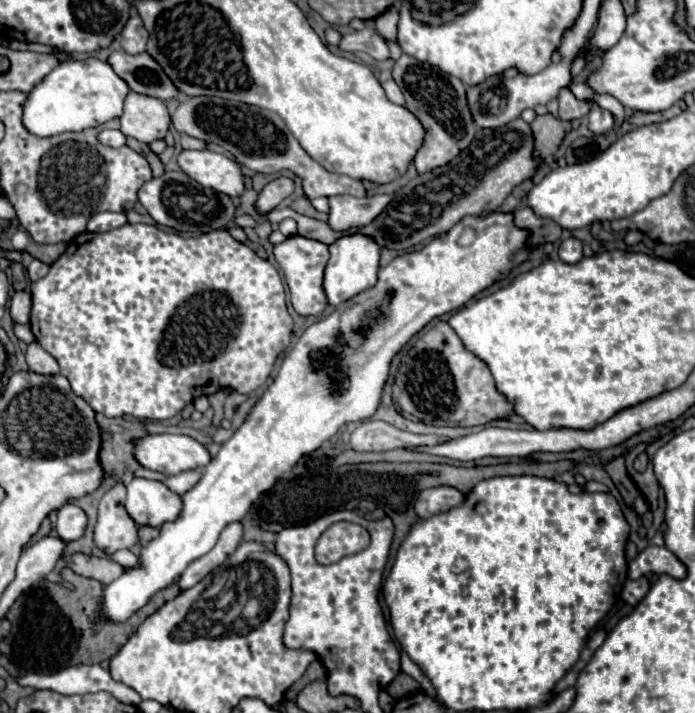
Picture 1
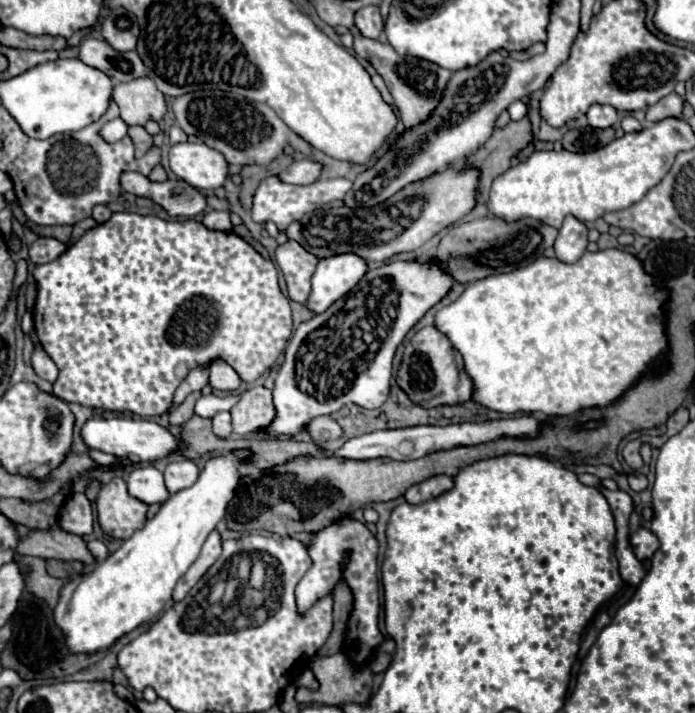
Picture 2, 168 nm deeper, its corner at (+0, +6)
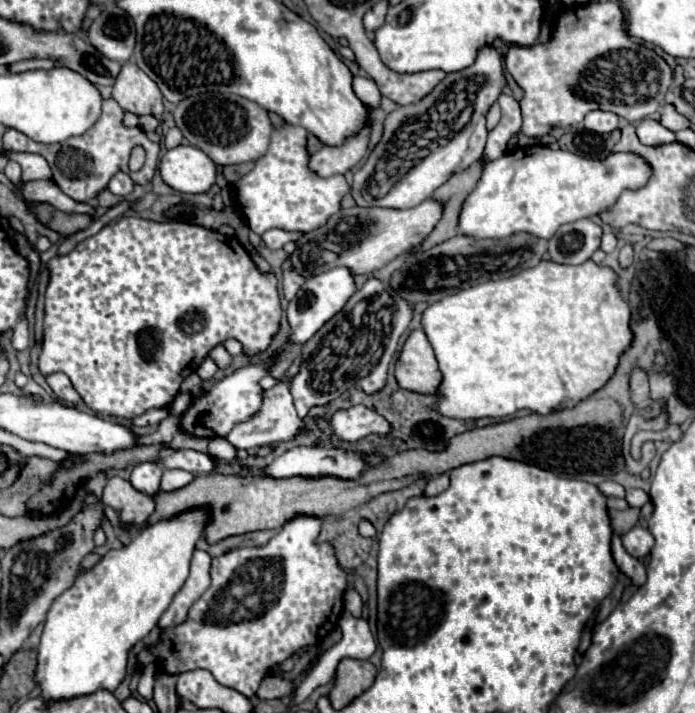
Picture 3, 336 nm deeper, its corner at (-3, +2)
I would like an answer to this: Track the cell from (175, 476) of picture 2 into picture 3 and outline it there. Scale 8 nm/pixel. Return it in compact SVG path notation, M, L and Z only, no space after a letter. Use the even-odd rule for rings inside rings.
M163 470L163 478L161 478L161 490L171 492L175 488L183 488L187 486L195 476L191 472L185 470Z

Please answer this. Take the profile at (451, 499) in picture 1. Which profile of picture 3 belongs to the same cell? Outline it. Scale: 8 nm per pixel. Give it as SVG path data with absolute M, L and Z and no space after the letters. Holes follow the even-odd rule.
M439 474L439 476L429 480L429 484L425 488L425 496L437 496L447 488L449 488L449 476L447 474Z

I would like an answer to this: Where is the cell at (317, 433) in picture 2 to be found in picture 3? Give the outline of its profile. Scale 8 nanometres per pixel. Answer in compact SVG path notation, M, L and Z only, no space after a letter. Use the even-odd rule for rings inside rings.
M287 382L277 384L275 388L265 392L263 398L263 412L259 412L259 416L255 416L255 420L249 420L247 424L237 424L231 434L227 436L227 442L235 448L255 448L255 446L267 446L267 444L277 444L277 442L285 442L291 440L303 426L303 420L299 420L295 406L293 406L293 396L289 392Z

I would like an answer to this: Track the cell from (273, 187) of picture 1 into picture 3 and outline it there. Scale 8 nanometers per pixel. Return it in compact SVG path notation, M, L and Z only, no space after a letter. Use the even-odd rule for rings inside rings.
M371 120L365 122L365 126L355 136L345 138L341 146L323 146L319 152L315 152L311 156L311 170L317 172L319 176L345 174L367 152L369 136L371 136Z

